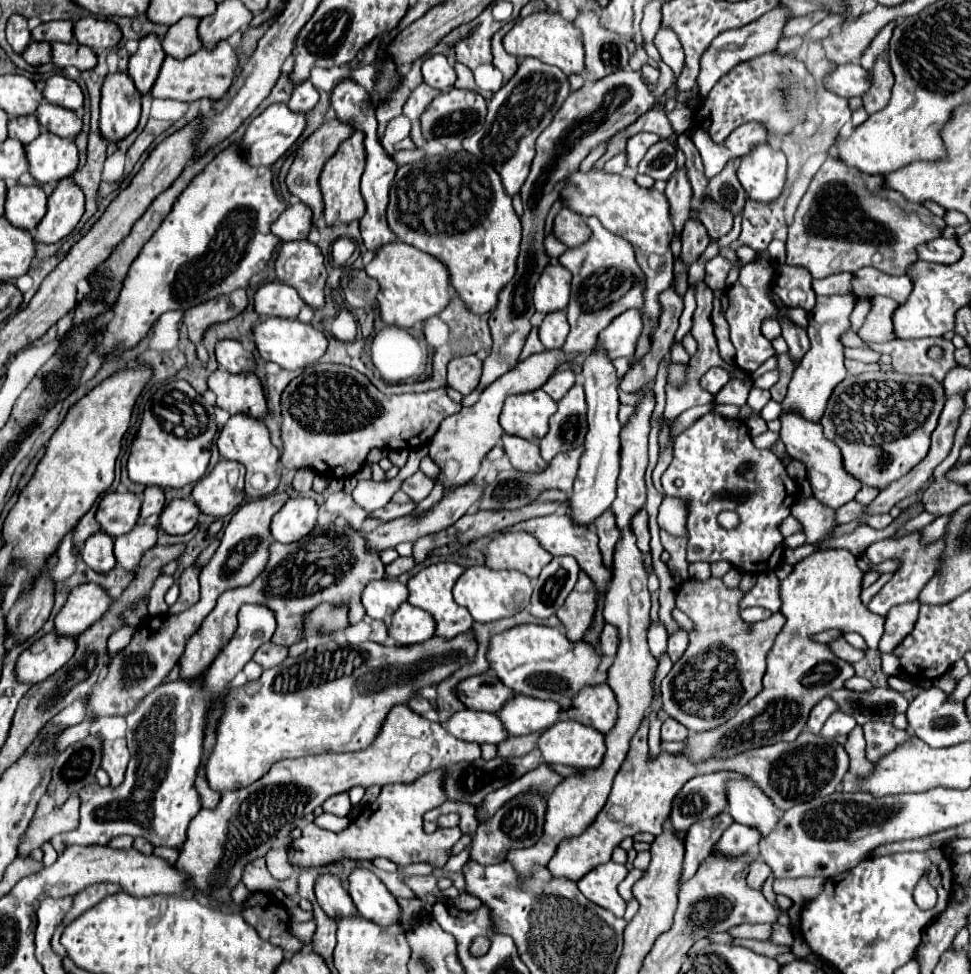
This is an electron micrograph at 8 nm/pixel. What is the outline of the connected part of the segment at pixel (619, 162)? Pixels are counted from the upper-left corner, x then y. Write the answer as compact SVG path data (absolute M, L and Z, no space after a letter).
M622 151L622 153L614 155L612 159L608 159L604 169L606 169L606 173L622 173L626 169L626 153Z

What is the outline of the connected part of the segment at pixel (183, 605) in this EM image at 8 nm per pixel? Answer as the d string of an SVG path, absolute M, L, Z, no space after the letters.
M190 565L182 571L178 585L180 585L180 597L178 601L170 607L170 613L182 613L184 609L192 607L194 603L198 603L200 599L200 583L198 583L198 575L200 575L200 565Z

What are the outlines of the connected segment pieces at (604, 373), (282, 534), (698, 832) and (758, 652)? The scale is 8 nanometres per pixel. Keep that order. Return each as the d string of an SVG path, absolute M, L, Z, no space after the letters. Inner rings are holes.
M590 353L584 361L584 391L588 403L588 433L584 441L584 453L580 457L580 467L576 473L576 481L570 495L570 517L574 525L592 527L594 521L610 509L616 497L616 479L620 469L620 439L618 433L622 429L618 421L618 389L616 389L616 369L606 353Z
M290 497L272 517L270 533L278 543L300 541L314 529L318 519L318 503L310 497Z
M722 811L716 817L700 819L690 827L690 831L686 833L686 839L684 839L686 853L684 853L684 867L682 867L680 883L688 881L696 873L698 865L708 857L710 849L722 837L726 827L732 823L734 823L734 819L730 817L730 813Z
M714 577L708 581L690 579L678 587L676 607L694 621L696 629L690 633L690 645L682 661L674 663L660 689L664 711L692 733L712 731L724 725L762 691L766 655L786 619L782 613L774 613L762 623L748 625L742 621L738 609L742 597L744 593L740 589L730 589L722 579Z

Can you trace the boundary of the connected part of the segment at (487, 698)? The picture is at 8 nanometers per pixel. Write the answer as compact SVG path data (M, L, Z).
M490 671L462 679L456 685L456 691L458 691L458 699L468 709L488 711L488 713L498 713L502 709L502 705L514 695Z

